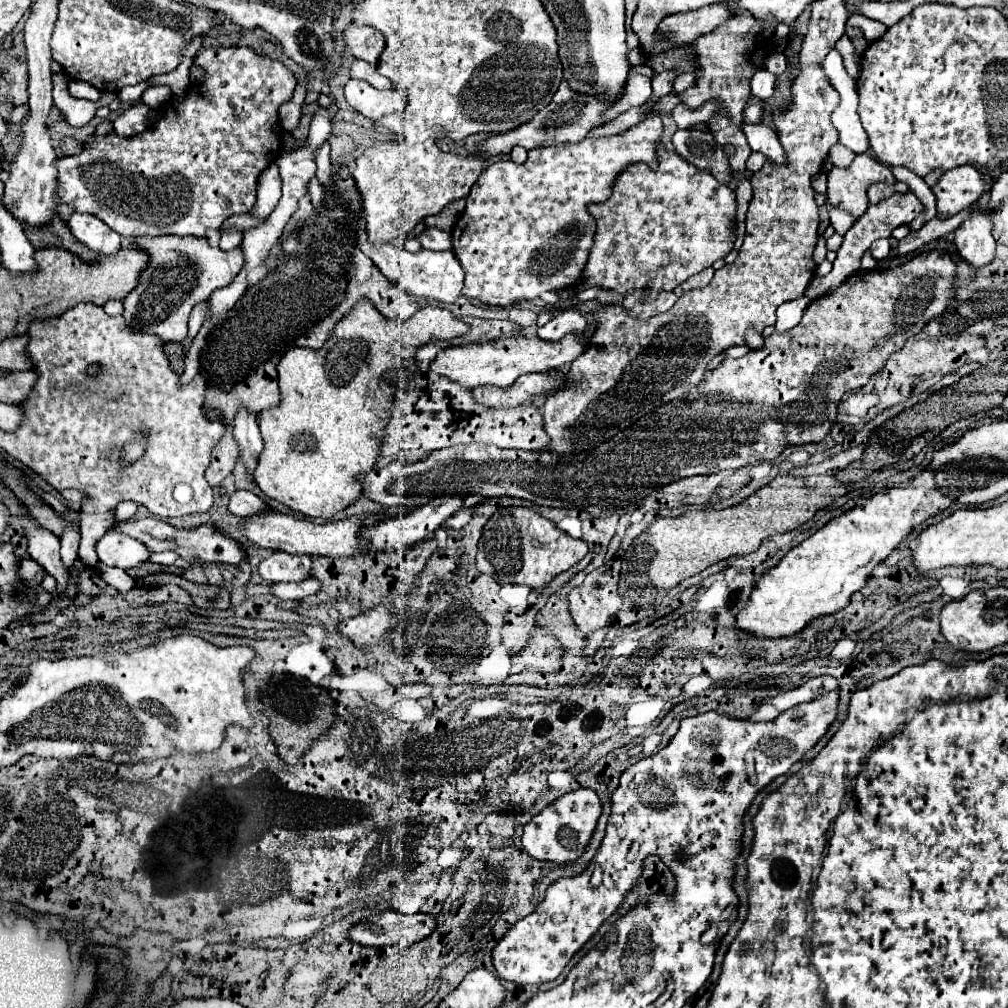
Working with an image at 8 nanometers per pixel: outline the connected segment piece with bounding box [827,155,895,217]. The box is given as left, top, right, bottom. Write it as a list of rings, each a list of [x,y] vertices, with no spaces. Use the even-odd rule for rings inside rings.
[[[857,155],[849,167],[833,167],[829,171],[829,201],[861,217],[867,207],[867,189],[873,183],[893,183],[893,173],[869,155]]]

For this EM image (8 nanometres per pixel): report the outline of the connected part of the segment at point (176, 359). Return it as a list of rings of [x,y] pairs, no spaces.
[[[168,342],[164,346],[164,351],[168,356],[171,356],[171,365],[173,369],[179,373],[183,371],[183,345],[176,342]]]

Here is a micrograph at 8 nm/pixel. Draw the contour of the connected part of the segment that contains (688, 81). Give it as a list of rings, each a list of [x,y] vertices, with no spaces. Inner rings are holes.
[[[679,73],[677,79],[675,79],[675,85],[673,85],[673,91],[675,93],[683,93],[691,85],[695,85],[693,83],[693,73]]]

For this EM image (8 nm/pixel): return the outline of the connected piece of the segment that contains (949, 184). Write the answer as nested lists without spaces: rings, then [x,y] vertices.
[[[961,165],[945,171],[931,189],[937,197],[937,213],[951,217],[977,201],[977,195],[985,191],[985,177],[975,167]]]

